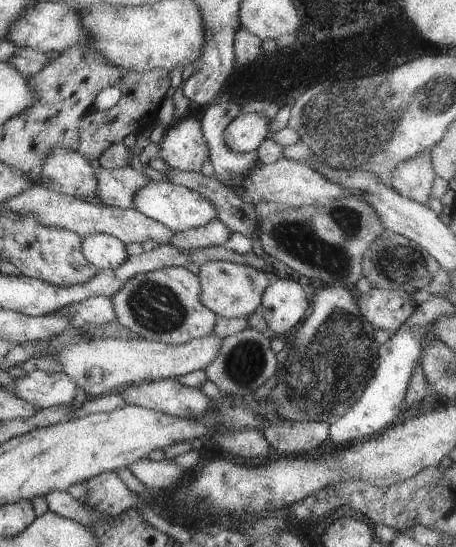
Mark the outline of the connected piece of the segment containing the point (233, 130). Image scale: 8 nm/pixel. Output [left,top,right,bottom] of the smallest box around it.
[224,113,270,153]

